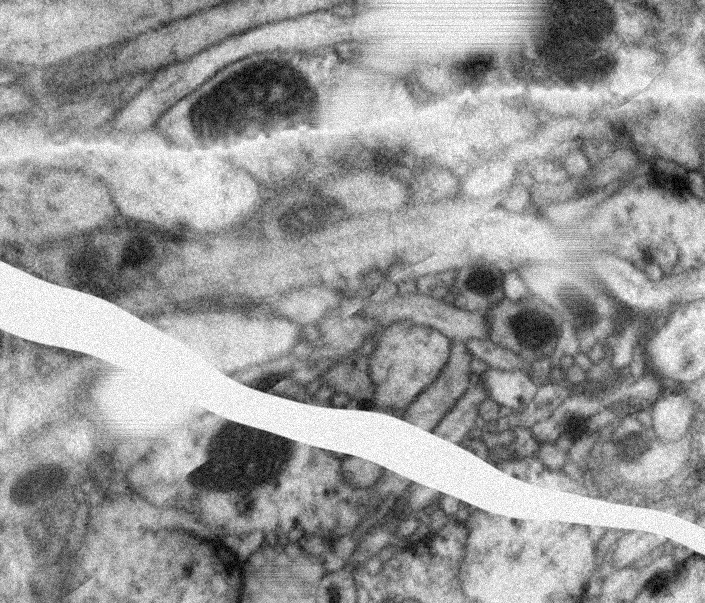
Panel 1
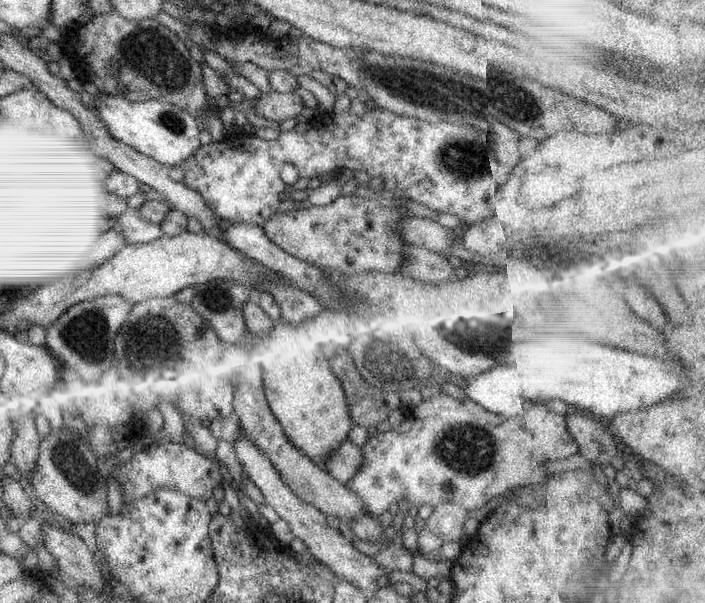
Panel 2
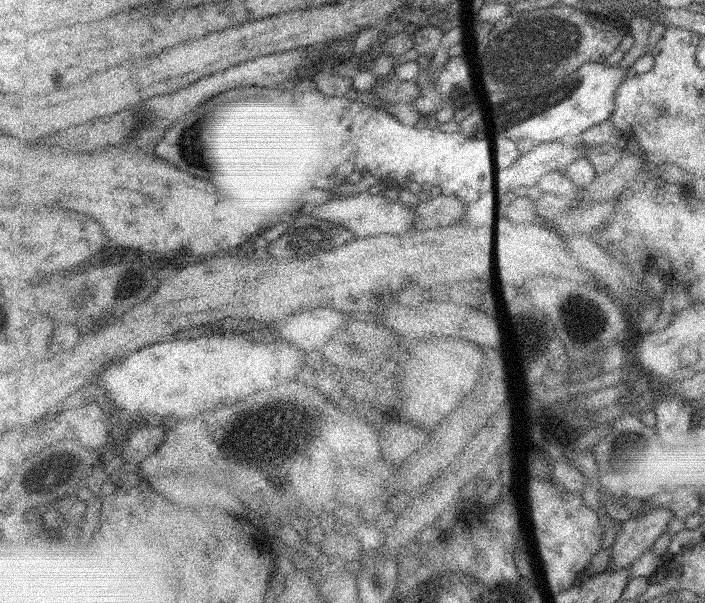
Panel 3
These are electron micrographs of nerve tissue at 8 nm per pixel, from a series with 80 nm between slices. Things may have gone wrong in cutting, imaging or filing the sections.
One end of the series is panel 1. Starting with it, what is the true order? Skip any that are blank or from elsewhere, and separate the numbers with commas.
1, 3, 2

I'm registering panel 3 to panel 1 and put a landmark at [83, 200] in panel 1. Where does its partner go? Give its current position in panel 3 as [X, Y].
[77, 233]

